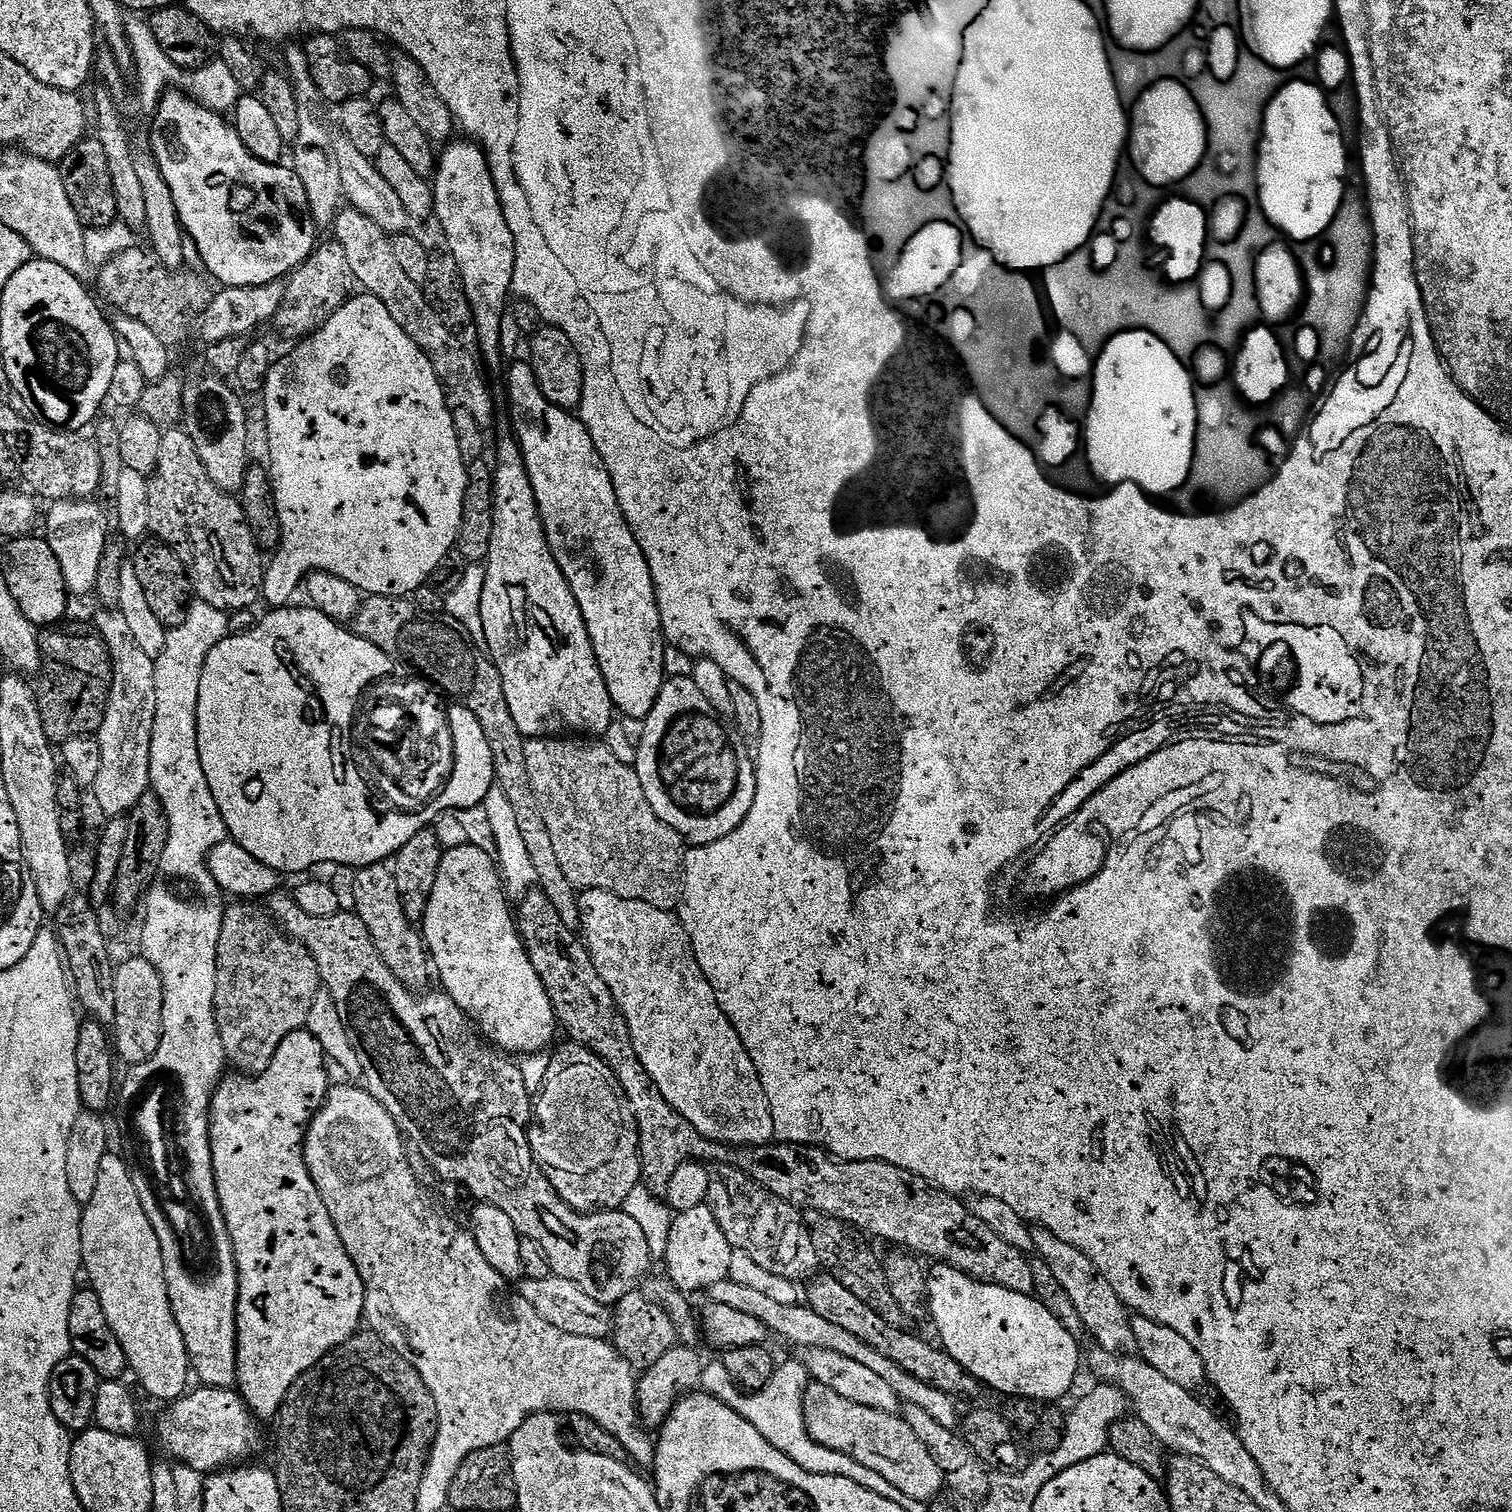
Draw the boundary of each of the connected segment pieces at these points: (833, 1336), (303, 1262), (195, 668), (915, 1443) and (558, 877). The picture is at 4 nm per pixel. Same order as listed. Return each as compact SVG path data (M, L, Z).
M725 1279L708 1289L708 1298L711 1303L726 1305L739 1310L742 1314L751 1315L758 1321L766 1325L768 1330L776 1335L798 1345L801 1349L809 1348L833 1350L834 1353L843 1354L846 1358L851 1358L854 1362L859 1362L862 1366L869 1367L874 1374L881 1375L883 1379L898 1394L903 1403L916 1405L930 1414L936 1422L946 1426L947 1429L955 1431L960 1422L960 1413L956 1410L955 1399L946 1395L945 1392L922 1382L913 1375L906 1373L900 1366L885 1358L876 1350L871 1350L866 1342L861 1342L854 1334L847 1333L845 1329L832 1325L826 1318L819 1317L807 1304L795 1304L794 1306L783 1305L782 1302L773 1301L766 1294L759 1293L758 1290L751 1289L750 1286L742 1286L733 1280Z
M301 1030L287 1036L282 1042L282 1046L278 1046L270 1066L260 1075L225 1075L217 1086L216 1093L212 1096L210 1138L212 1139L212 1157L214 1158L214 1178L218 1186L218 1198L222 1202L222 1214L226 1218L230 1238L234 1238L234 1254L240 1275L240 1293L236 1303L236 1383L240 1395L244 1397L244 1403L248 1406L248 1411L261 1421L263 1421L262 1419L271 1421L273 1418L279 1417L280 1403L284 1401L290 1386L294 1386L296 1379L302 1374L306 1374L306 1370L314 1367L323 1356L327 1356L328 1353L340 1347L351 1336L357 1335L361 1331L364 1320L364 1283L350 1254L346 1254L346 1246L342 1246L342 1238L318 1194L318 1186L314 1186L314 1182L310 1178L310 1170L304 1161L304 1133L315 1112L324 1105L330 1087L330 1081L328 1081L330 1064L319 1044L319 1035L316 1032L308 1031Z
M203 602L193 603L188 610L186 622L182 626L167 629L168 637L162 654L155 657L154 663L154 698L156 713L154 714L154 730L150 742L150 788L162 802L169 816L169 841L166 842L165 854L161 860L159 871L165 876L173 876L176 880L189 880L204 896L221 895L219 886L208 869L208 855L214 846L229 839L228 827L222 818L222 810L218 810L218 802L214 802L214 794L210 794L210 782L206 782L206 774L202 774L202 762L198 754L198 730L196 729L196 707L198 706L198 686L202 682L202 670L206 666L206 658L218 642L229 635L229 613L218 610Z
M812 1382L804 1392L804 1421L815 1444L854 1458L854 1462L866 1466L866 1470L874 1470L874 1474L882 1474L886 1482L898 1486L910 1498L931 1502L941 1495L940 1491L945 1491L938 1462L930 1458L930 1450L922 1446L918 1434L910 1430L903 1415L860 1406L858 1402L850 1402L850 1398L842 1398L838 1390Z
M368 596L350 622L351 631L366 638L366 642L378 646L378 650L397 661L405 665L413 664L417 673L434 682L441 693L449 692L455 703L470 709L474 718L482 722L482 730L486 730L486 742L490 742L490 750L494 754L496 784L504 791L506 798L510 798L510 806L514 806L514 814L518 817L518 826L526 842L526 851L534 861L539 891L550 898L554 910L558 910L558 918L562 918L566 927L579 929L578 889L562 870L558 854L554 851L554 842L550 842L550 830L546 830L546 822L542 818L534 786L530 782L530 758L524 752L526 738L514 723L510 706L506 706L506 690L502 690L502 678L498 674L496 663L478 640L476 645L476 640L472 637L473 629L469 625L458 622L447 614L435 616L434 613L411 604L412 602L411 599L399 596Z

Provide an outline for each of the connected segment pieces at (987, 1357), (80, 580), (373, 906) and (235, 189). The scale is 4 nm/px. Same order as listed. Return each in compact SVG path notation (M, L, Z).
M936 1262L931 1267L928 1272L928 1309L931 1323L936 1323L936 1328L940 1331L941 1341L939 1340L939 1343L944 1351L949 1352L975 1380L979 1380L981 1385L987 1387L989 1384L996 1392L1005 1392L1008 1396L1025 1396L1028 1400L1060 1400L1071 1390L1072 1383L1076 1380L1076 1371L1080 1368L1081 1345L1068 1333L1066 1326L1062 1326L1062 1322L1058 1322L1058 1318L1054 1318L1054 1314L1050 1314L1050 1310L1046 1310L1046 1306L1040 1304L1035 1295L1018 1294L1014 1290L1006 1290L1002 1286L987 1284L968 1276L962 1270L950 1267L949 1264Z
M91 499L58 500L51 505L52 509L46 512L46 520L48 516L46 539L49 546L53 548L54 554L57 555L62 574L65 576L65 584L73 597L84 596L87 592L89 594L95 593L98 582L98 566L102 562L106 538L110 531L110 525L108 525L107 518L104 517L103 510L94 503Z
M387 863L367 864L353 876L353 909L369 931L379 956L386 966L390 967L390 972L406 987L415 992L423 991L430 978L432 979L432 963L423 935L413 921L406 918L395 871Z
M180 90L165 91L160 97L159 103L155 105L154 111L156 111L156 117L152 120L152 145L150 145L150 151L162 170L162 178L166 178L166 186L170 186L170 194L174 196L174 206L178 206L178 218L180 224L184 227L187 239L191 243L192 240L196 243L196 252L200 255L201 262L208 267L208 272L214 279L221 280L219 283L223 287L262 286L275 280L283 281L285 277L295 272L316 251L318 247L318 239L316 240L318 226L308 212L306 190L291 167L285 166L283 163L267 164L258 158L254 158L250 154L250 150L246 150L242 138L238 138L235 127L229 121L227 124L224 121L227 119L221 113L210 110L205 104L200 103L191 95L185 94L183 96Z

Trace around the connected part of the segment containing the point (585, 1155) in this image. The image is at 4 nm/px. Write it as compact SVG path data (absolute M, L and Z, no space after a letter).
M567 1043L553 1054L548 1064L548 1073L544 1076L540 1100L538 1096L534 1104L535 1126L530 1136L532 1159L535 1161L542 1158L556 1168L572 1168L576 1174L586 1174L604 1164L610 1164L610 1186L622 1186L620 1198L627 1198L635 1187L642 1184L640 1131L636 1115L626 1098L626 1090L622 1090L622 1082L618 1082L611 1066L583 1044Z

